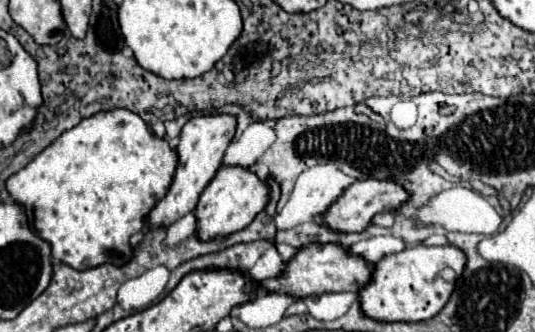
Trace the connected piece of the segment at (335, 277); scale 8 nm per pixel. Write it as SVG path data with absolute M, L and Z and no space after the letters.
M309 244L297 252L297 256L289 262L289 268L277 280L265 280L265 288L271 292L283 292L299 298L319 296L325 292L359 292L371 282L373 264L365 258L351 254L347 248L339 244Z

